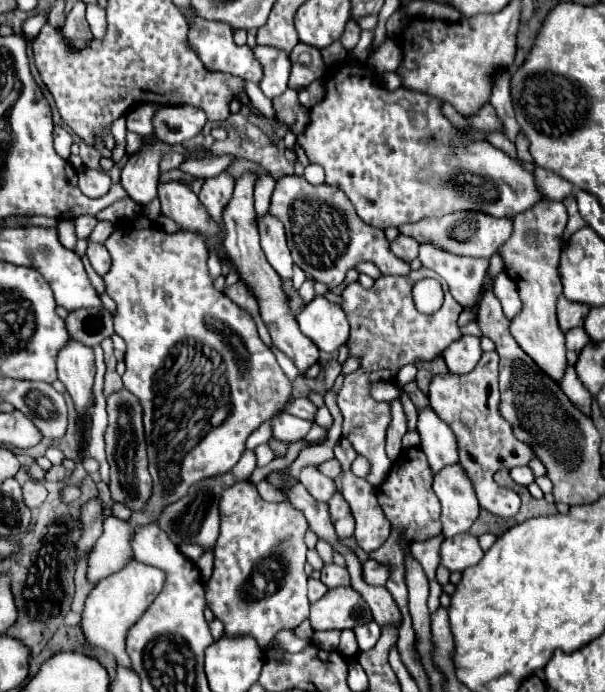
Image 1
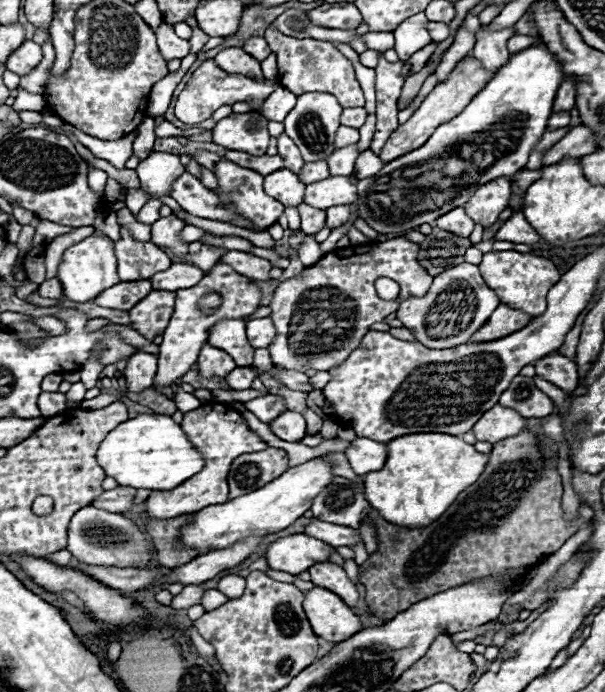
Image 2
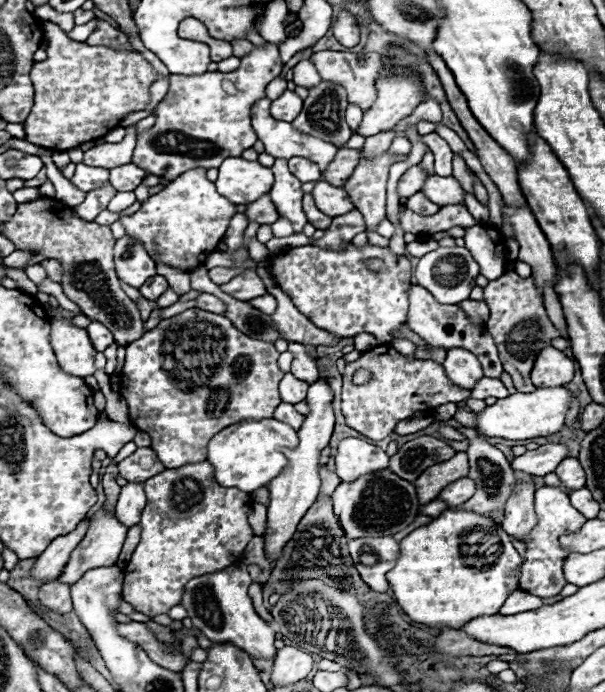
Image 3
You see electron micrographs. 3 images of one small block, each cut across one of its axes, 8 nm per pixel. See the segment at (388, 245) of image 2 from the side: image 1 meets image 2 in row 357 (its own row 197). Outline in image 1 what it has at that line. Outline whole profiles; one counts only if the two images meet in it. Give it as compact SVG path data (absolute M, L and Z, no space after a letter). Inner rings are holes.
M288 174L276 180L276 188L270 202L270 212L284 224L288 248L292 252L294 264L298 264L308 276L324 282L328 286L338 286L350 268L358 262L372 262L382 274L404 276L411 271L410 266L392 254L384 230L368 226L358 220L354 204L346 200L340 188L330 184L310 184L304 176Z

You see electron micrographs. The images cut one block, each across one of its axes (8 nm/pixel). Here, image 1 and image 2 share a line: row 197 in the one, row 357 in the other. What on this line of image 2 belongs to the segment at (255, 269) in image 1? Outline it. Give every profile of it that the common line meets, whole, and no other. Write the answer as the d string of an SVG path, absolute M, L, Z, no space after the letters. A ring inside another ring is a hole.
M220 320L208 332L208 344L228 352L236 366L250 366L254 358L254 348L246 338L244 320Z

